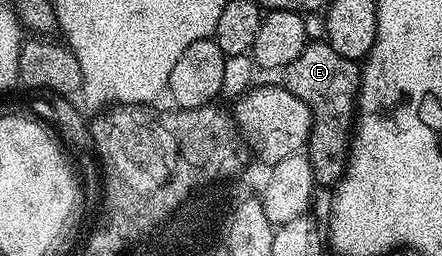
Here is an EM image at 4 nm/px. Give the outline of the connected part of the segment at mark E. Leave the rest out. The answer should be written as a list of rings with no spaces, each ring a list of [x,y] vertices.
[[[308,42],[286,67],[283,87],[306,102],[312,111],[312,132],[308,136],[306,155],[312,161],[317,185],[335,186],[344,175],[361,75],[357,61],[342,58],[342,54],[338,54],[338,50],[331,48],[327,42]]]

